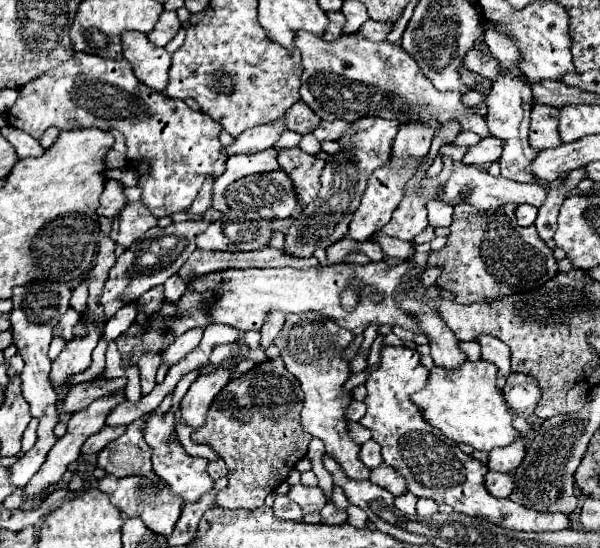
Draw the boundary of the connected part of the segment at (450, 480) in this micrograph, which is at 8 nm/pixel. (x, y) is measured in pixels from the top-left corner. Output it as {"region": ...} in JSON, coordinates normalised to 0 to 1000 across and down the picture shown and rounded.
{"region":[[[638,633],[635,637],[635,666],[622,677],[608,699],[612,706],[612,754],[598,768],[612,783],[618,783],[622,801],[635,812],[638,841],[662,856],[678,874],[678,892],[692,907],[712,907],[725,918],[745,918],[762,936],[798,943],[832,962],[852,969],[938,969],[952,965],[948,943],[938,936],[895,936],[878,929],[852,911],[828,911],[815,903],[808,892],[808,863],[812,852],[798,845],[792,834],[775,830],[762,808],[735,794],[735,786],[722,783],[702,757],[695,743],[688,743],[682,721],[708,706],[712,673],[698,659],[698,644],[678,633]]]}

